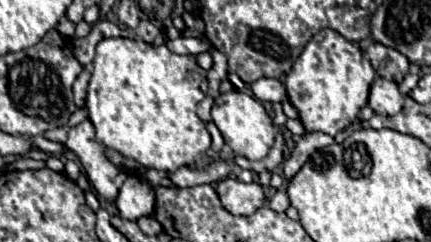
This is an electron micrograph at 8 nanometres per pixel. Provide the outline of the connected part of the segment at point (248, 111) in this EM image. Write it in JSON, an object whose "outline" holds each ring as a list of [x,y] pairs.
{"outline":[[[232,90],[228,94],[222,94],[214,102],[210,116],[212,116],[214,124],[220,128],[222,136],[224,136],[224,142],[238,156],[244,156],[248,160],[262,160],[268,154],[270,146],[274,144],[274,134],[276,132],[274,132],[272,118],[266,114],[264,106],[256,98],[252,98],[252,96],[244,94],[244,92]]]}

